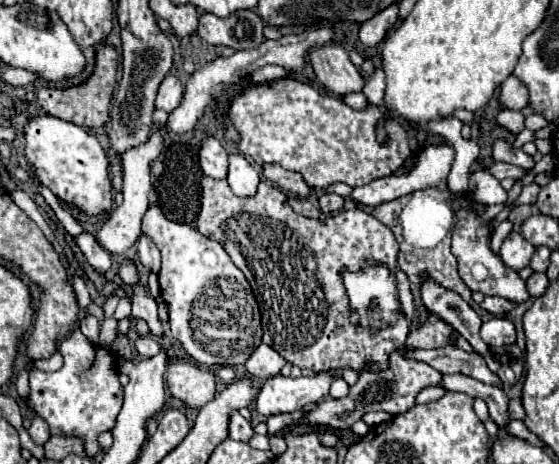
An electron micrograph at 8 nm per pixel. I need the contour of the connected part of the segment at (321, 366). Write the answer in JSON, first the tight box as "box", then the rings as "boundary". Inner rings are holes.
{"box":[196,176,410,372],"boundary":[[[204,176],[202,208],[196,218],[196,230],[210,240],[216,240],[230,254],[232,262],[244,272],[262,312],[262,340],[264,344],[274,348],[286,362],[296,364],[300,368],[308,368],[312,372],[344,368],[352,368],[356,372],[380,372],[390,368],[388,356],[404,346],[406,336],[410,332],[404,314],[400,316],[396,326],[388,326],[376,334],[348,322],[348,302],[346,292],[342,290],[342,280],[338,278],[338,270],[360,270],[366,262],[382,262],[394,268],[394,260],[398,256],[398,242],[394,234],[372,214],[360,208],[350,208],[326,218],[326,222],[320,222],[296,214],[288,206],[286,194],[272,184],[260,182],[254,198],[238,198],[230,190],[226,180],[214,182],[212,178]]]}

